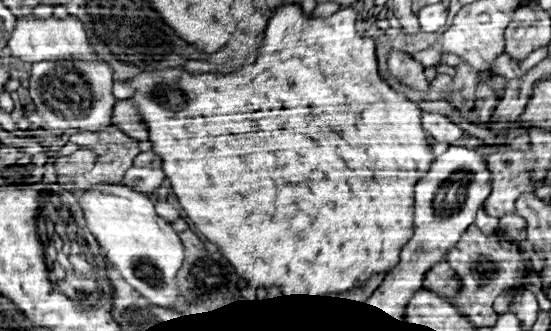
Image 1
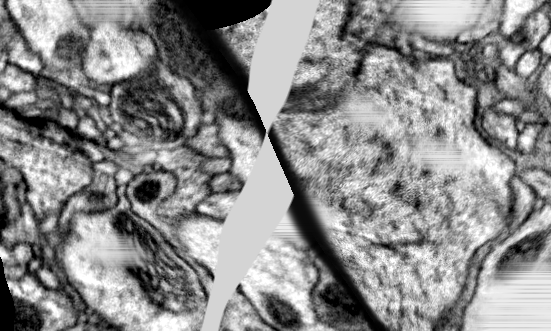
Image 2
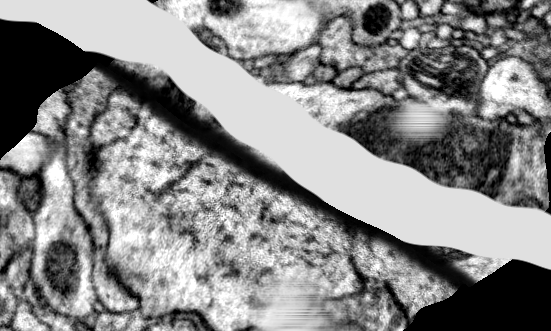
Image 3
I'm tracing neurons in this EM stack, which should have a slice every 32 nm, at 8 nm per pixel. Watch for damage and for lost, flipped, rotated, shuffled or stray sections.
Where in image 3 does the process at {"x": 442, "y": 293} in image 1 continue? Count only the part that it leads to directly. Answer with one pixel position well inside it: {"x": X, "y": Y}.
{"x": 28, "y": 191}

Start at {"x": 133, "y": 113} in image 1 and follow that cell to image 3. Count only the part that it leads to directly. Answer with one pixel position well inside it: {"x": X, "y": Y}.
{"x": 384, "y": 81}

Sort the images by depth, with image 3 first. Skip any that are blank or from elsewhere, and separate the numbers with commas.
3, 2, 1

